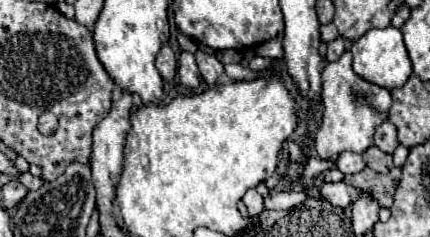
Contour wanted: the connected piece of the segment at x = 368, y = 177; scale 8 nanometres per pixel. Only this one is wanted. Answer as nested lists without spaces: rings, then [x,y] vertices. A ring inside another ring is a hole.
[[[393,166],[389,174],[373,172],[371,168],[363,168],[363,192],[369,192],[383,208],[389,208],[393,204],[393,194],[397,188],[397,182],[401,180],[401,168]]]

